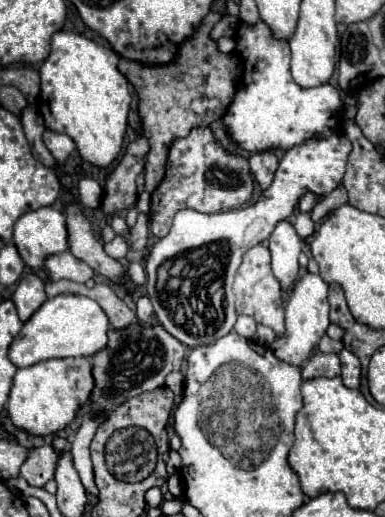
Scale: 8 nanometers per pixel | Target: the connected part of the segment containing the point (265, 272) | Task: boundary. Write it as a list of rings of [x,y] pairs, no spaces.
[[[257,244],[255,248],[249,248],[243,254],[243,262],[235,274],[235,282],[233,282],[233,292],[235,292],[235,306],[237,312],[245,312],[251,318],[255,318],[257,324],[269,326],[277,332],[277,336],[281,336],[285,332],[285,324],[283,324],[283,292],[281,286],[277,282],[277,278],[271,272],[271,256],[269,256],[269,248],[263,244]]]

